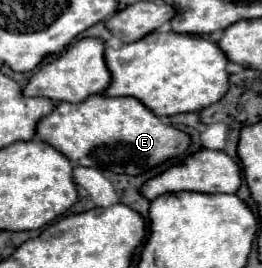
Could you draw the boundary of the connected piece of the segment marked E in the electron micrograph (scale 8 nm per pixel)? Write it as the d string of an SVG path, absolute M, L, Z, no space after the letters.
M100 94L78 104L58 102L56 108L36 124L36 138L54 146L76 166L106 168L134 176L184 154L190 144L184 132L162 124L158 116L136 98L106 98Z

